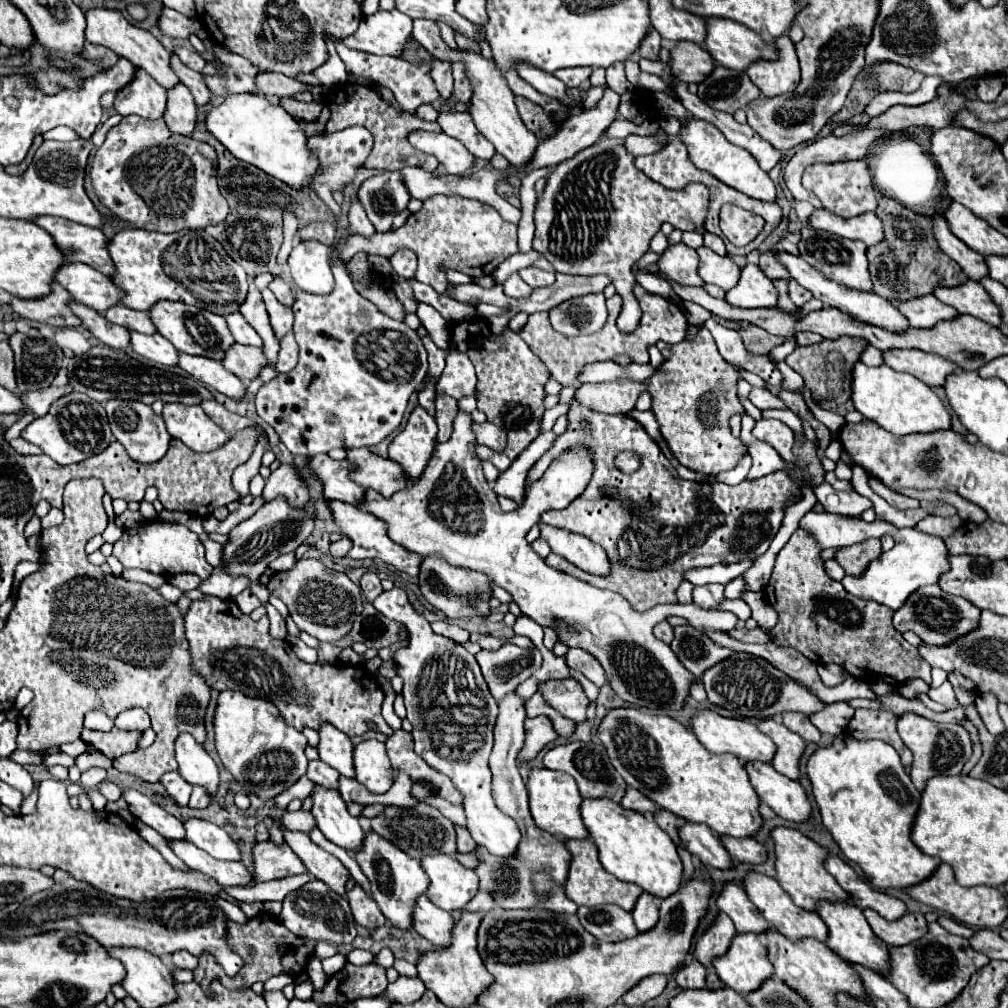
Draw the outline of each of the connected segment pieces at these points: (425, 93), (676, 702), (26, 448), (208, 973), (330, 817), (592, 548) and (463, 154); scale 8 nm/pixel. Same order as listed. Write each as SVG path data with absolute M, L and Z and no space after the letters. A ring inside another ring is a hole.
M329 36L335 42L335 50L339 54L339 58L343 60L345 68L347 68L347 74L349 76L355 76L355 78L361 78L361 80L367 80L371 82L373 86L381 86L381 88L389 88L393 92L393 98L397 100L399 108L407 114L415 114L417 108L421 104L433 104L437 98L439 98L439 92L435 88L435 82L431 78L431 64L429 62L419 62L419 64L413 64L405 58L389 58L389 56L373 56L373 54L365 54L361 50L353 50L353 48L347 48L343 46L335 36Z
M459 410L451 438L435 448L417 484L389 498L367 490L369 494L361 508L381 518L389 526L389 538L403 548L421 556L441 554L453 566L485 572L513 596L515 604L531 620L543 628L553 628L569 648L581 648L597 658L607 674L607 682L627 704L657 714L681 710L695 678L677 662L673 650L653 636L653 626L667 616L681 616L685 620L703 620L705 628L729 632L735 628L737 618L731 612L699 610L695 604L659 604L647 612L635 612L621 594L595 588L547 566L527 544L525 536L543 512L563 510L583 494L593 476L593 452L589 446L571 446L525 490L525 504L519 510L503 512L497 494L483 476L481 458L475 452L477 438L471 426L471 416Z
M13 438L13 442L9 442L19 454L41 454L41 450L37 446L33 446L31 442L23 440L23 438Z
M263 914L263 916L257 916L253 920L249 920L247 924L237 924L237 922L227 922L229 926L229 936L227 936L227 942L229 946L233 946L233 950L245 958L245 968L235 976L235 978L229 978L221 966L215 962L215 958L211 958L209 954L201 956L199 958L199 966L195 970L195 982L199 982L203 988L207 988L213 980L219 980L223 986L227 988L251 988L255 982L265 982L269 980L271 976L275 974L299 974L301 970L305 970L307 966L307 958L309 958L309 952L315 948L317 942L311 942L311 940L299 940L295 934L291 934L291 930L287 930L283 924L279 924L273 916L269 914ZM287 942L303 942L301 950L293 950L287 946Z
M321 786L313 788L313 816L317 820L317 828L325 834L325 838L345 850L357 852L363 846L365 832L359 824L359 818L353 818L341 794L337 790L325 790Z
M539 522L539 528L541 528L541 538L545 538L549 542L549 546L553 548L555 554L563 556L565 560L569 560L571 564L575 564L577 568L581 568L589 574L595 574L595 576L609 574L609 558L607 558L605 550L601 550L601 546L589 542L581 534L545 526L541 522Z
M417 130L409 136L409 142L417 150L433 154L449 174L461 176L475 164L475 156L459 140L447 136L445 132L435 134L435 132Z

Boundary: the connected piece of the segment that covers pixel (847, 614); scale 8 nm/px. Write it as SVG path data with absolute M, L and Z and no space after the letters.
M797 528L777 554L765 598L779 614L779 624L767 630L773 634L777 646L791 646L811 662L839 664L859 680L865 680L865 672L869 672L871 680L867 682L871 684L883 680L897 686L911 678L921 678L931 684L931 666L917 654L917 648L905 642L893 628L893 610L857 598L845 592L839 582L831 580L821 560L821 546L807 530Z

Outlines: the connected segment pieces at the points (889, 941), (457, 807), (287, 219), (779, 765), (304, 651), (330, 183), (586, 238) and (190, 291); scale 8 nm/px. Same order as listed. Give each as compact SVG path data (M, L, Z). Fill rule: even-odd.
M863 910L869 926L873 932L887 944L887 946L905 946L909 942L915 942L917 938L925 936L927 930L927 920L923 914L905 914L905 918L897 922L889 922L881 918L875 910Z
M441 796L429 798L429 800L425 800L425 802L437 806L453 824L457 824L457 826L461 826L461 828L467 828L467 826L465 826L465 812L463 812L463 806L461 806L461 804L451 804L451 802L443 800Z
M286 210L283 215L284 241L277 256L278 264L285 264L292 250L293 242L297 236L298 221L292 211Z
M761 720L757 724L757 728L767 734L775 744L777 744L777 754L773 758L773 768L779 770L783 776L791 778L791 780L799 780L801 772L799 772L799 760L807 748L805 740L797 734L793 734L791 730L787 730L785 726L777 724L775 720Z
M287 634L285 640L291 644L291 648L295 650L295 656L299 656L301 662L309 662L309 664L315 664L317 662L318 653L316 649L310 648L307 644L303 644L297 636L291 636L291 634Z
M351 126L351 128L345 128L343 132L333 132L333 134L319 134L319 136L313 136L309 138L309 150L319 158L321 166L319 166L319 172L315 174L313 178L313 184L311 184L311 190L315 190L319 194L319 198L339 216L341 208L339 204L333 200L333 192L335 190L345 190L351 180L355 178L355 174L361 170L361 164L365 162L365 158L369 156L373 148L373 136L369 134L369 130L361 128L361 126Z
M601 138L593 146L581 150L575 158L561 162L549 174L543 194L535 204L535 238L533 250L545 256L555 272L561 274L607 274L613 278L613 284L623 298L623 310L617 318L617 326L621 332L633 332L641 320L641 308L633 294L635 278L631 274L631 266L649 250L651 238L661 230L663 222L671 222L679 230L695 230L703 226L707 214L709 190L701 183L690 183L681 190L669 190L661 184L647 178L633 164L633 154L625 150L625 142L617 138Z
M123 230L109 242L109 254L115 262L115 276L113 282L125 290L125 298L121 300L123 306L149 312L161 300L177 300L191 306L201 306L203 310L215 312L219 316L227 316L239 312L239 306L247 298L247 272L223 250L223 246L209 236L207 232L175 232L175 234L161 234L149 230Z

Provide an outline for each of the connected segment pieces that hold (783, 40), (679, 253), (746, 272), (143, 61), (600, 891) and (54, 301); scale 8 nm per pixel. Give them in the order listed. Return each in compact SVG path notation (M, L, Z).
M789 36L777 38L777 48L779 48L779 60L777 62L753 62L747 68L747 74L751 82L761 90L763 96L779 96L793 92L799 82L799 62L795 56L793 42Z
M677 244L667 248L659 258L659 270L667 278L673 278L677 284L685 286L703 286L705 282L697 274L699 258L693 248L687 248L685 244Z
M749 264L743 268L739 284L727 292L725 300L739 308L775 308L777 296L777 288L761 272L761 268Z
M95 8L95 10L89 10L87 12L87 30L85 30L85 38L91 42L91 44L101 44L101 46L107 46L111 48L115 54L131 60L135 66L143 68L149 76L153 76L163 88L171 88L171 86L177 86L179 84L179 78L173 74L171 66L169 66L169 58L171 58L171 52L165 50L159 40L143 30L143 28L137 28L133 24L129 24L121 12L117 10L105 10L105 8Z
M567 840L569 852L573 854L573 862L569 868L569 878L565 882L567 896L577 906L599 906L599 904L615 904L627 912L635 908L637 898L643 894L643 890L637 884L627 884L617 880L613 874L609 874L601 862L597 860L597 846L591 840Z
M53 282L51 288L53 288L51 294L47 294L45 298L37 298L37 300L13 298L11 302L13 312L17 312L27 320L45 322L57 328L81 326L81 320L69 308L69 302L73 300L73 296L59 282Z

